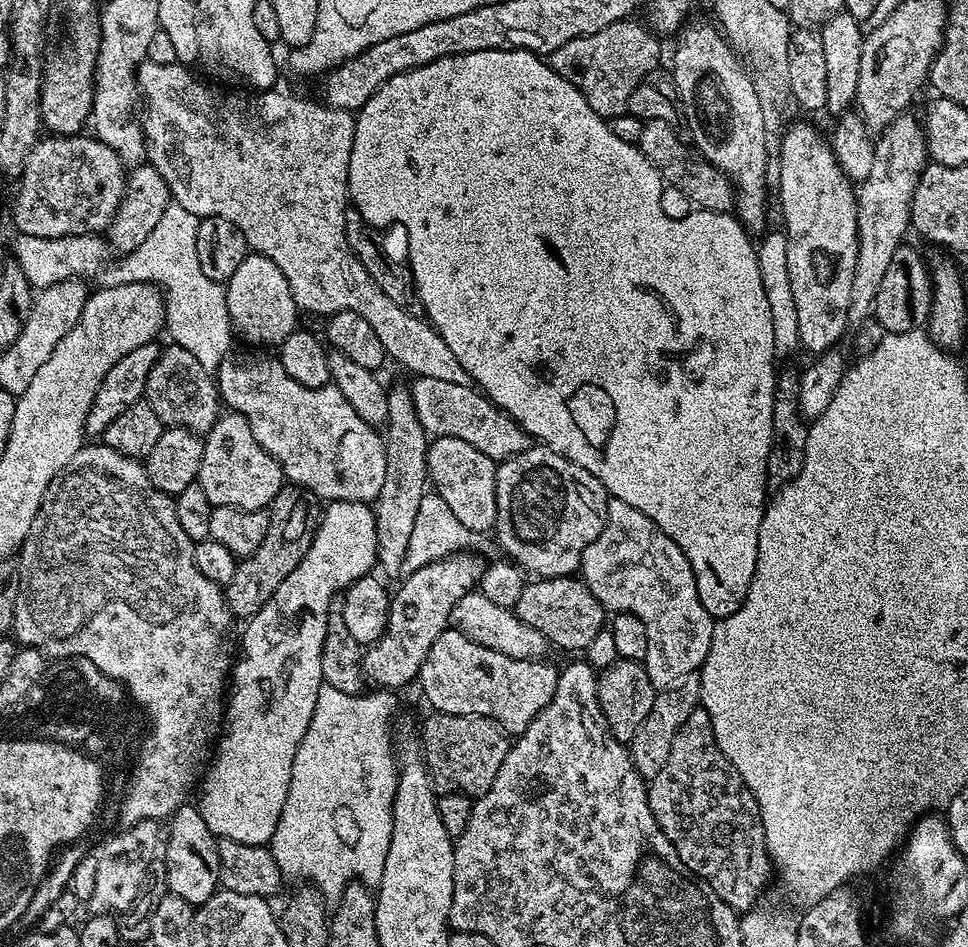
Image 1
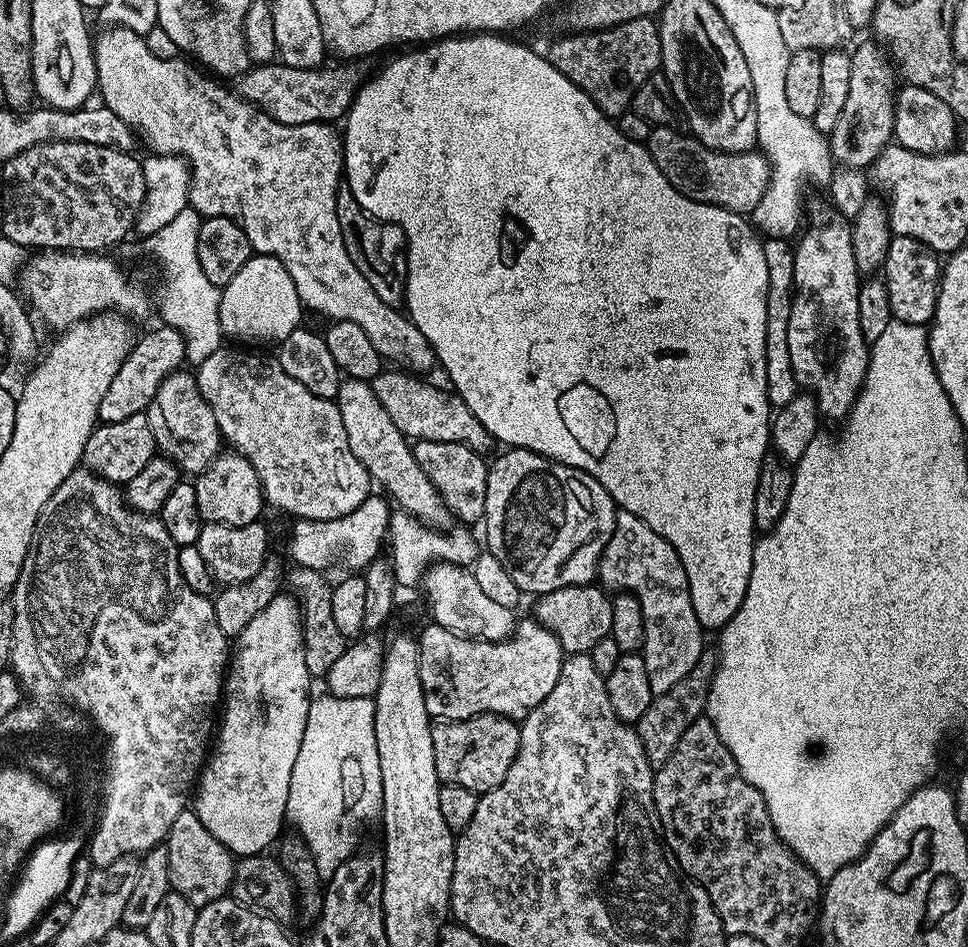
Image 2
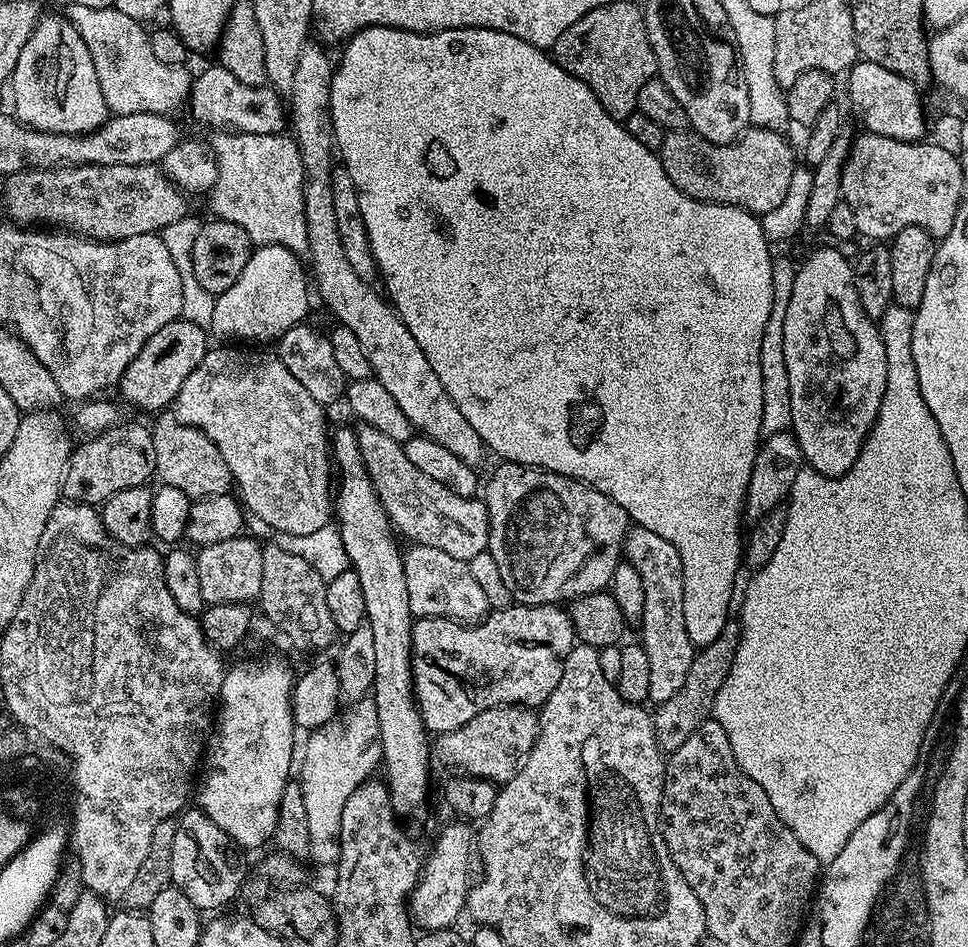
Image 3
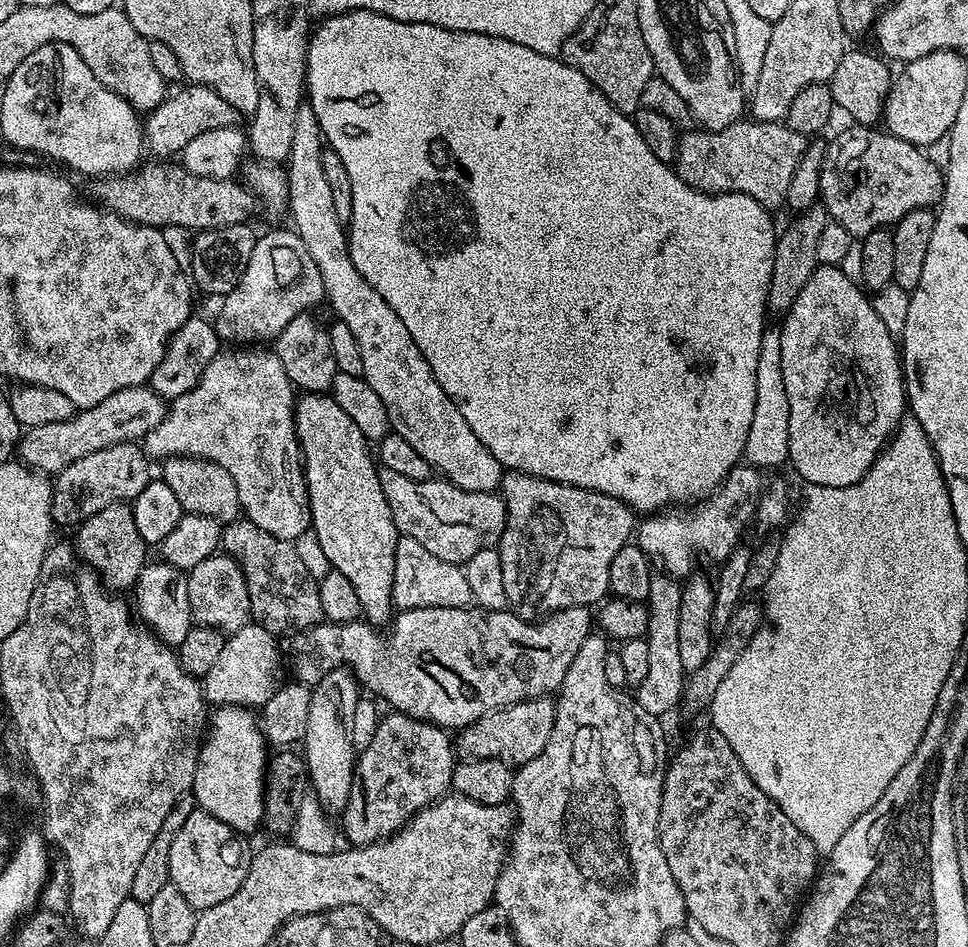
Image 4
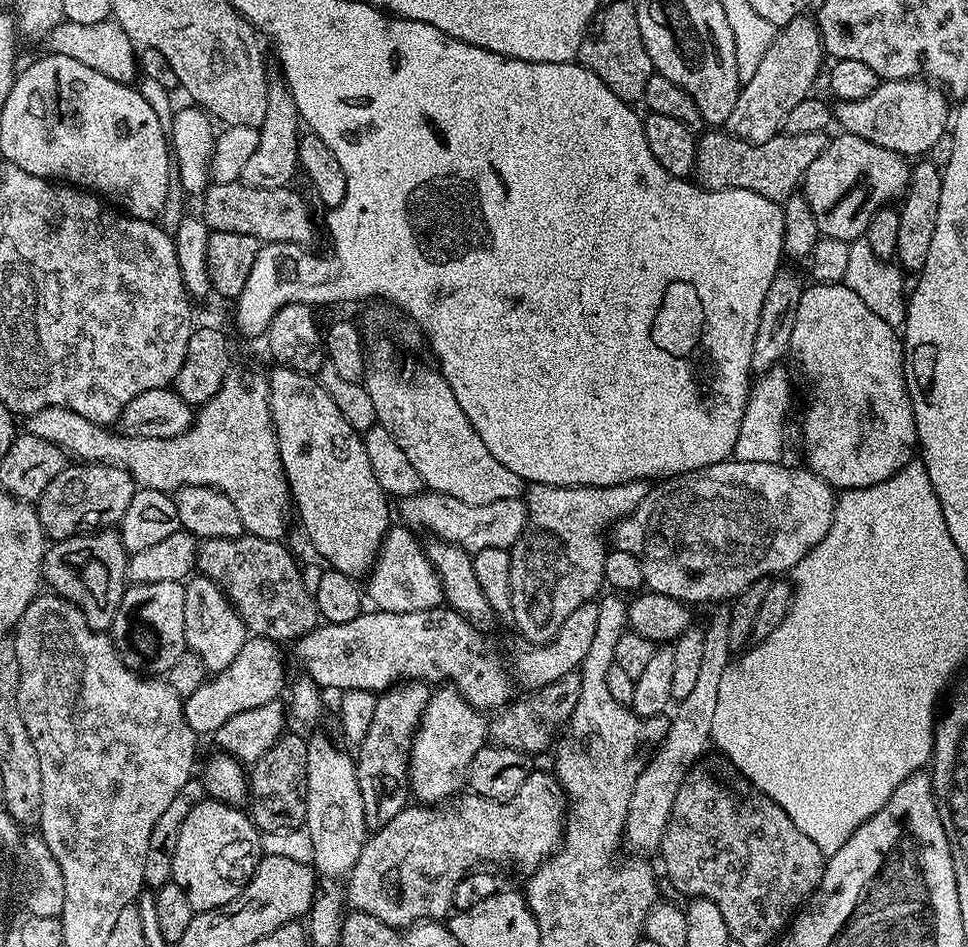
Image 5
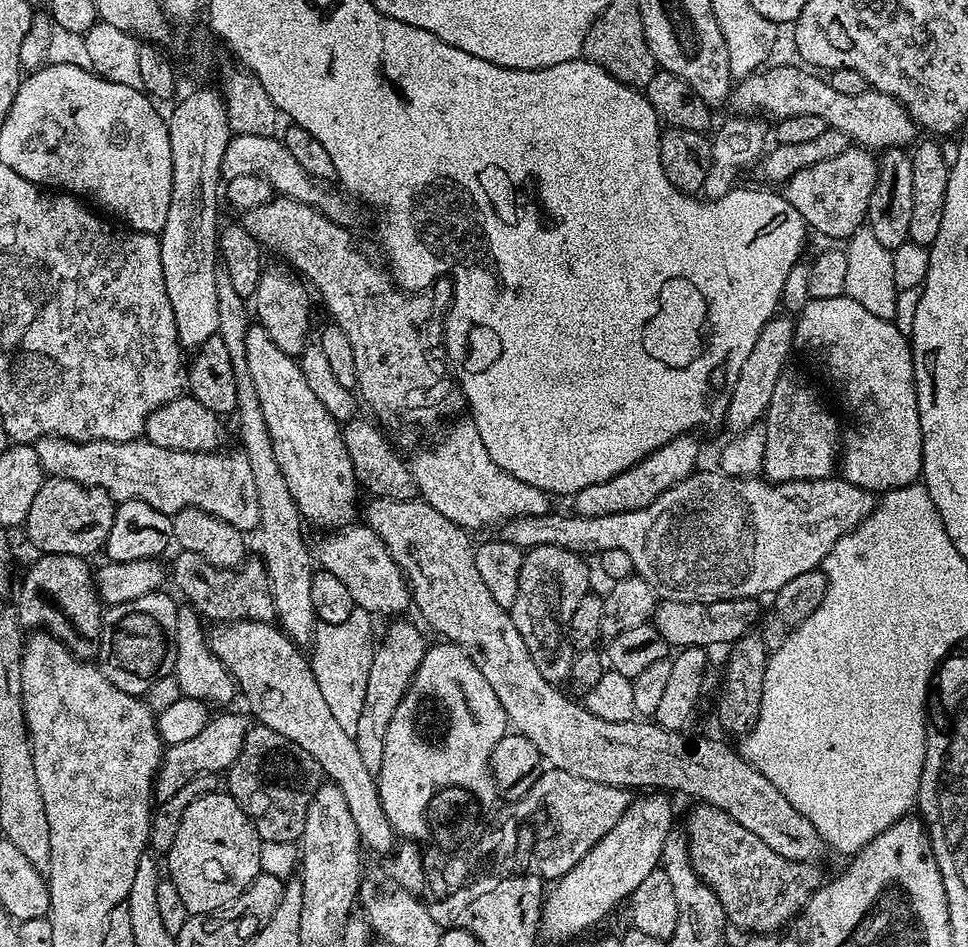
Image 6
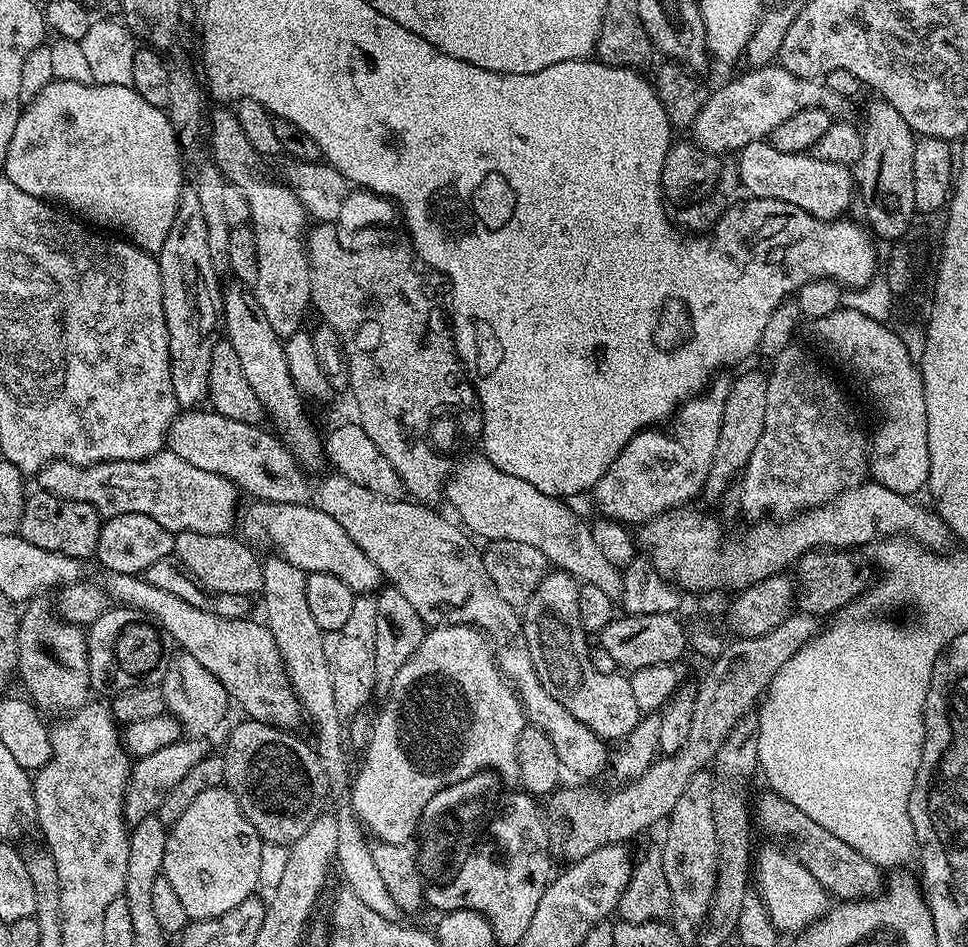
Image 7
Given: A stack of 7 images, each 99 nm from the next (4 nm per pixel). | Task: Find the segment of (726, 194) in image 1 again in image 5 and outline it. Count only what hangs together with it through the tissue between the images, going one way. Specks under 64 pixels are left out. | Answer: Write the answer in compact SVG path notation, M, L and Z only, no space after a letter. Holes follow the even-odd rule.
M708 130L699 137L696 145L695 183L713 192L737 188L754 190L762 198L783 202L801 187L806 170L822 150L826 150L828 132L814 134L781 134L770 142L751 144L724 130Z

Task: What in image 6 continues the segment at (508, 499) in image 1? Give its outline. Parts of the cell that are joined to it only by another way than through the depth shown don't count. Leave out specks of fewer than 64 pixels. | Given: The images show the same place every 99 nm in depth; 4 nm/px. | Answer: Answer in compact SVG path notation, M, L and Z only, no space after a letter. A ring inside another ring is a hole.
M692 434L676 436L655 452L649 452L646 458L642 458L634 466L622 470L622 474L606 482L598 482L594 486L586 486L582 491L575 493L575 511L582 516L601 516L642 510L642 506L650 506L650 502L654 502L658 494L670 490L670 486L682 482L697 471L696 459L700 456L700 444L696 438ZM543 544L524 552L522 574L518 580L518 598L510 609L514 626L534 658L534 666L550 683L559 685L572 674L574 645L570 639L570 629L574 610L578 602L590 591L588 584L588 564L583 555L559 548L553 544Z

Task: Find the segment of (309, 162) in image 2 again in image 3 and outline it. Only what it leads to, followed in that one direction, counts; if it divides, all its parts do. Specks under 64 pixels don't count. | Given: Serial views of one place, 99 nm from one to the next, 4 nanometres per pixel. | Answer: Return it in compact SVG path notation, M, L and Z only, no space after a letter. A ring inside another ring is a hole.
M75 2L69 3L67 10L64 10L65 19L68 19L82 40L93 59L95 73L98 74L98 84L102 89L103 100L107 102L109 111L113 115L125 116L136 113L168 113L175 112L187 101L188 93L192 89L193 77L191 71L183 65L169 66L156 59L151 53L149 44L149 31L145 25L128 14L113 7L88 7L78 6ZM220 130L213 136L216 137L210 140L210 147L216 156L218 176L215 186L210 190L211 215L242 226L242 230L246 230L253 245L277 244L286 246L294 253L303 253L308 243L304 217L304 167L302 154L298 150L295 139L291 135L274 132L250 134L231 130Z

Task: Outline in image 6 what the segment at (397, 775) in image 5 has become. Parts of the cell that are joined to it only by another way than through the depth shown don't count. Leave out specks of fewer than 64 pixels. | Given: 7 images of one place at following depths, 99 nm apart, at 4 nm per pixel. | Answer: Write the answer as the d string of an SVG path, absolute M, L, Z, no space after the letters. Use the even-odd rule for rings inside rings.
M396 618L389 623L393 624L385 630L384 641L381 644L379 641L378 647L372 653L370 670L366 678L366 702L362 702L362 715L358 718L355 741L362 761L374 774L380 771L390 718L394 718L394 710L398 710L398 702L402 702L412 681L412 675L422 662L426 651L424 636L420 633L421 625L411 624L404 619L408 618Z

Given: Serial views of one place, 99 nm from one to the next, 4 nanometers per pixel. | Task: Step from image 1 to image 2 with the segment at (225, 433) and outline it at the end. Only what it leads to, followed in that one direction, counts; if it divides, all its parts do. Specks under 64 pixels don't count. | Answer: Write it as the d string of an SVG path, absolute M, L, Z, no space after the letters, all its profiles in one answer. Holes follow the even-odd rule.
M235 450L221 451L214 462L210 462L208 469L195 477L194 483L201 521L226 526L246 526L257 523L261 519L260 511L266 508L264 491L252 461Z

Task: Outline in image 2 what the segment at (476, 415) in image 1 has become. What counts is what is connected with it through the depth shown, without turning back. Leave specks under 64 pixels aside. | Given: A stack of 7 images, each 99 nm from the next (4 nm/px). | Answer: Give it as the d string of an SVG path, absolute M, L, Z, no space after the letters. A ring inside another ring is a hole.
M381 370L370 383L374 394L378 394L378 402L382 402L386 414L390 414L390 419L394 421L394 426L398 426L398 430L402 430L402 434L407 436L409 441L458 442L481 454L488 454L488 451L494 447L492 435L486 430L486 426L482 426L482 422L478 422L478 418L474 418L474 414L470 414L470 406L466 406L466 402L462 402L462 398L455 392L447 387L444 387L445 389L435 388L432 384L423 384L420 381L423 379L417 378L415 375L407 374L402 370L396 371L400 372Z

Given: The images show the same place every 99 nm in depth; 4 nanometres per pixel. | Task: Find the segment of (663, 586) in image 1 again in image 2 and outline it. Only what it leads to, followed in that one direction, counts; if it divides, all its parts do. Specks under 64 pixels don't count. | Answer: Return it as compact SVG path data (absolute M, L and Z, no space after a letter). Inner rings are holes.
M623 510L617 511L614 534L610 534L610 542L606 542L604 553L600 555L598 580L605 589L631 592L642 606L644 615L642 655L646 662L646 678L650 678L653 696L660 696L666 690L670 690L674 682L682 682L682 678L686 678L686 674L694 670L694 662L698 662L700 655L706 651L704 644L706 629L698 622L698 614L694 614L694 602L690 602L686 570L682 570L682 562L674 546L670 546L666 538L654 534L654 530L650 530L650 526L642 522L642 518Z

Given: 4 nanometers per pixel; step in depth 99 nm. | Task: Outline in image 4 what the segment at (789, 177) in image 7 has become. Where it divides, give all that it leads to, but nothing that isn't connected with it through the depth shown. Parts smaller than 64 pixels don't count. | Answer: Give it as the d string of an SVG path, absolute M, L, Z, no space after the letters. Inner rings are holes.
M848 126L828 144L820 175L819 203L835 223L846 226L853 238L869 236L874 230L895 226L910 210L932 208L944 196L944 172L927 156L927 151L876 126Z

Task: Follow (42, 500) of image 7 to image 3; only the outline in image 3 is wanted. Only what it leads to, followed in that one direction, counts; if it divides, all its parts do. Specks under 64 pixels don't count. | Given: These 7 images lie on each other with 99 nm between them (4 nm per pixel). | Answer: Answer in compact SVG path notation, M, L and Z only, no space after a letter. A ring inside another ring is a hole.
M121 422L115 428L106 432L100 432L99 435L85 439L84 444L75 445L74 451L68 458L68 469L64 475L63 495L69 501L77 504L91 504L93 506L103 505L118 490L130 490L139 488L149 483L148 479L153 479L156 470L156 459L154 458L154 438L152 429L146 423L144 424L127 424Z

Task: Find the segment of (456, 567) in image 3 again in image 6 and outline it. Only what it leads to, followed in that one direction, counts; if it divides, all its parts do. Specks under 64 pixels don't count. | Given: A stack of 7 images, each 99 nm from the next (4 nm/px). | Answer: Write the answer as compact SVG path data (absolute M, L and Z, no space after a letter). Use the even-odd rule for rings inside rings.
M367 526L356 527L341 528L325 535L328 537L320 544L320 556L318 552L319 567L345 584L358 608L373 614L381 612L387 618L407 613L404 611L410 608L408 577L396 565L376 531Z

